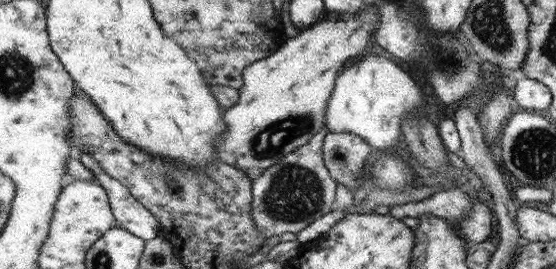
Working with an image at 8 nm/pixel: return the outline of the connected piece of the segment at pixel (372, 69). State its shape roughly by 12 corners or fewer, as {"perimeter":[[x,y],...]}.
{"perimeter":[[394,61],[338,72],[327,132],[384,153],[426,98]]}

